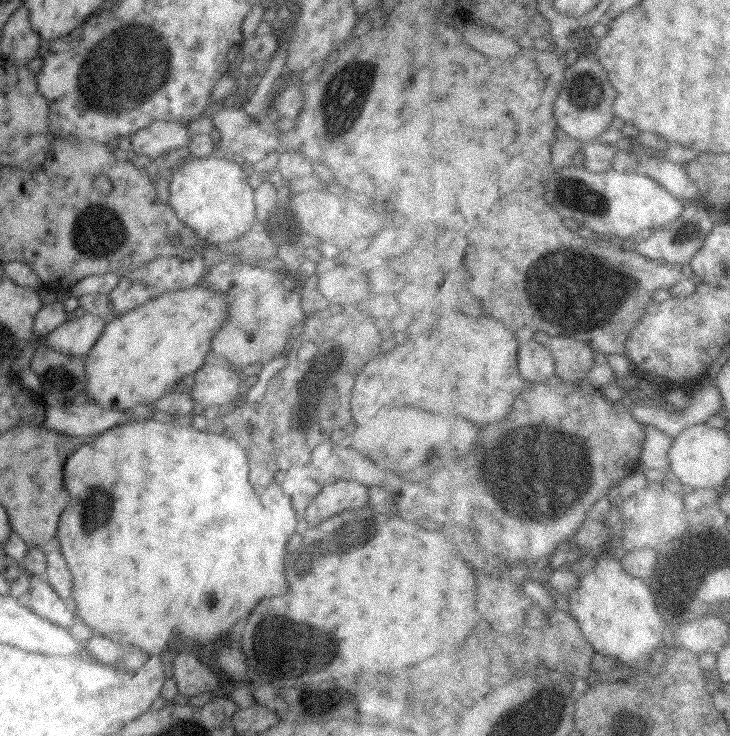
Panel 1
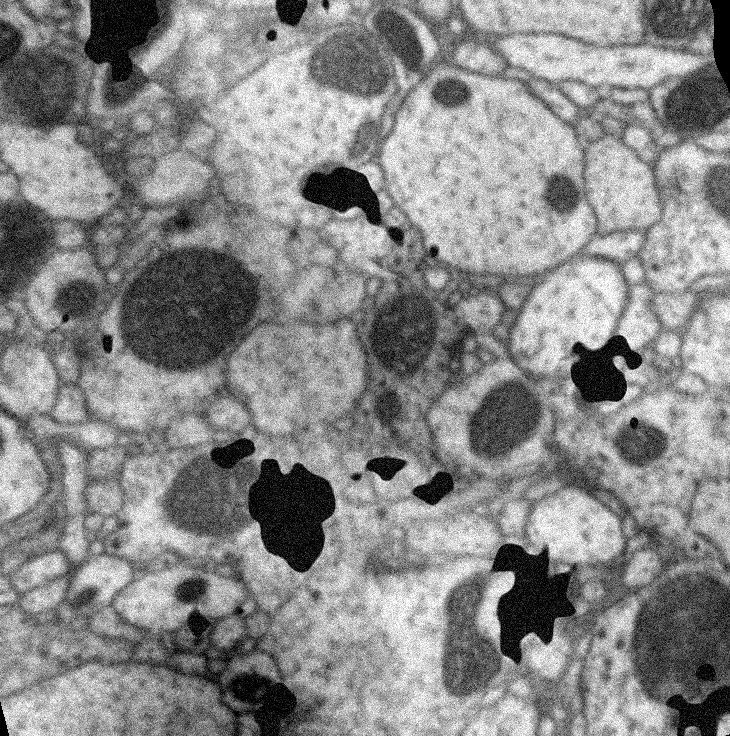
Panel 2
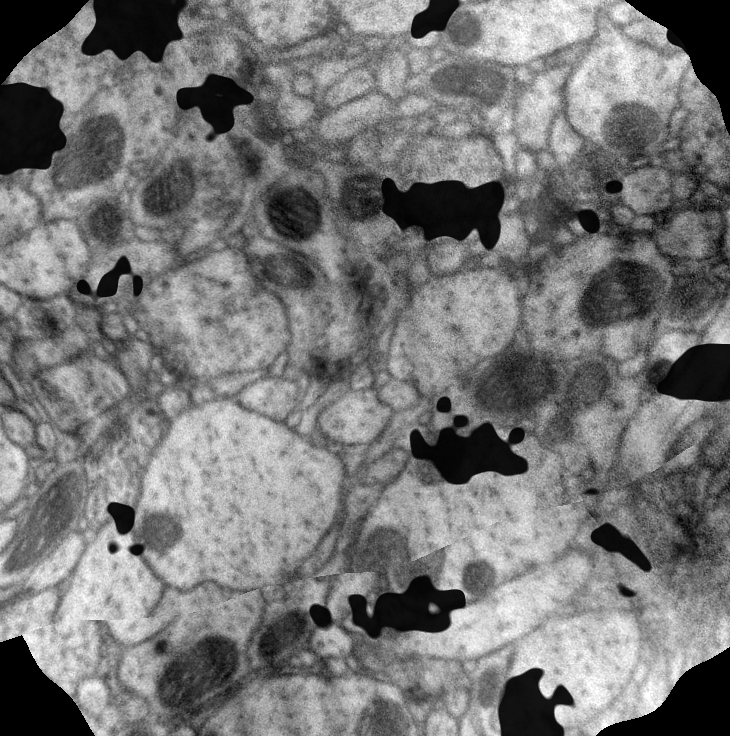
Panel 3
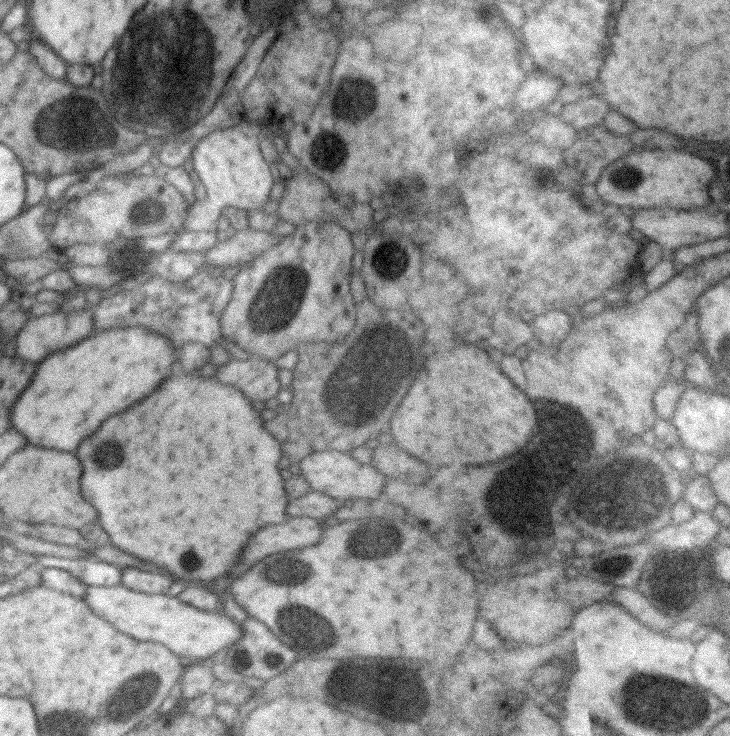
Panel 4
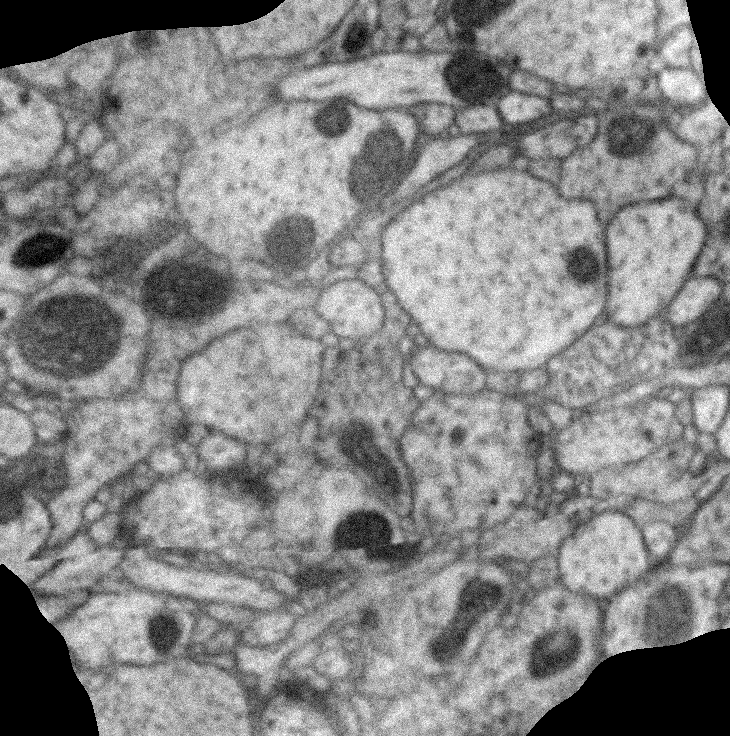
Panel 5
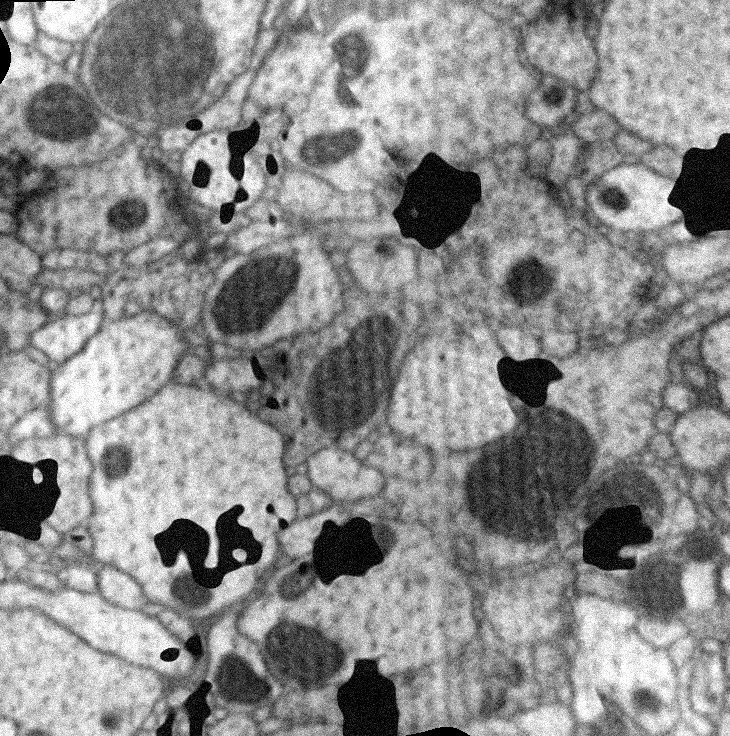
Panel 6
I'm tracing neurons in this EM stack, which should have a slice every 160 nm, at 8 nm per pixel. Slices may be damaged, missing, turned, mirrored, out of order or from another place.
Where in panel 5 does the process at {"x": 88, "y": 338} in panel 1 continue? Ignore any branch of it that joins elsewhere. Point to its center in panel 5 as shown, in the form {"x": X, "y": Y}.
{"x": 695, "y": 296}

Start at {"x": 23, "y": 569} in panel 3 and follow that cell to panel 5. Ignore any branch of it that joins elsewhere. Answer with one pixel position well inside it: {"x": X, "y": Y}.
{"x": 707, "y": 339}

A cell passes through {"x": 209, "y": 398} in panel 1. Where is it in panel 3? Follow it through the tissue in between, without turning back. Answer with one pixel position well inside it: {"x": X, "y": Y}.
{"x": 277, "y": 397}

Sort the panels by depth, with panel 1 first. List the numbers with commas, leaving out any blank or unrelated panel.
1, 2, 6, 4, 5, 3

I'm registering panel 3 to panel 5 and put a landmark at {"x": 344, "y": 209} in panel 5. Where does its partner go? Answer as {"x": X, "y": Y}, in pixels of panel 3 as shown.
{"x": 399, "y": 511}

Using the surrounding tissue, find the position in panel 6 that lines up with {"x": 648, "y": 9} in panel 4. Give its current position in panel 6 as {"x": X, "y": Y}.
{"x": 633, "y": 15}

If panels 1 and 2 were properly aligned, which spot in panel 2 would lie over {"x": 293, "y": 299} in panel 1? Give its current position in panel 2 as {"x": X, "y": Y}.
{"x": 451, "y": 438}

